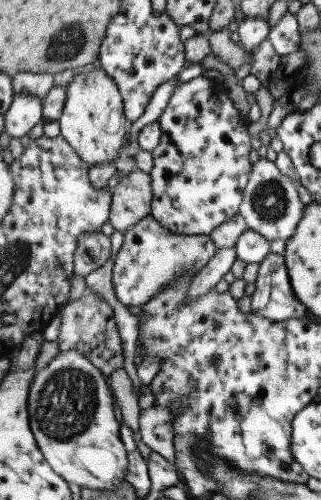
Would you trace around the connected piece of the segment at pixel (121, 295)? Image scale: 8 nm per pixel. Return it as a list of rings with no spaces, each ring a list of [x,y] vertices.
[[[153,216],[144,218],[125,231],[124,244],[115,260],[113,281],[117,297],[128,308],[132,305],[142,308],[152,297],[164,292],[164,287],[176,283],[178,277],[198,274],[216,256],[218,249],[211,235],[172,233]]]

